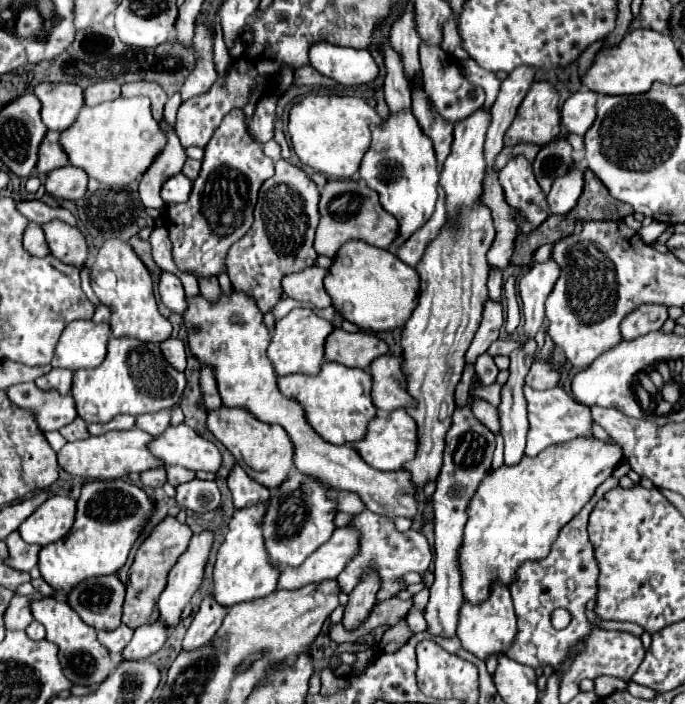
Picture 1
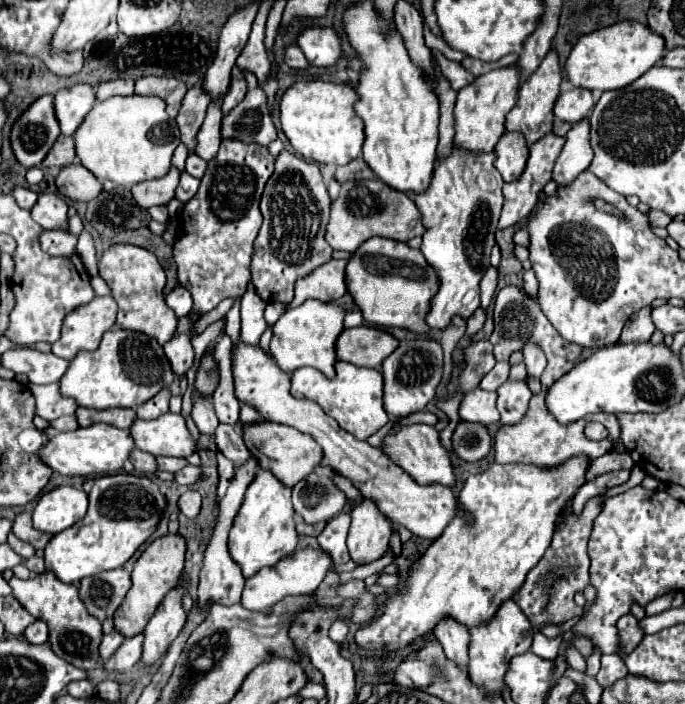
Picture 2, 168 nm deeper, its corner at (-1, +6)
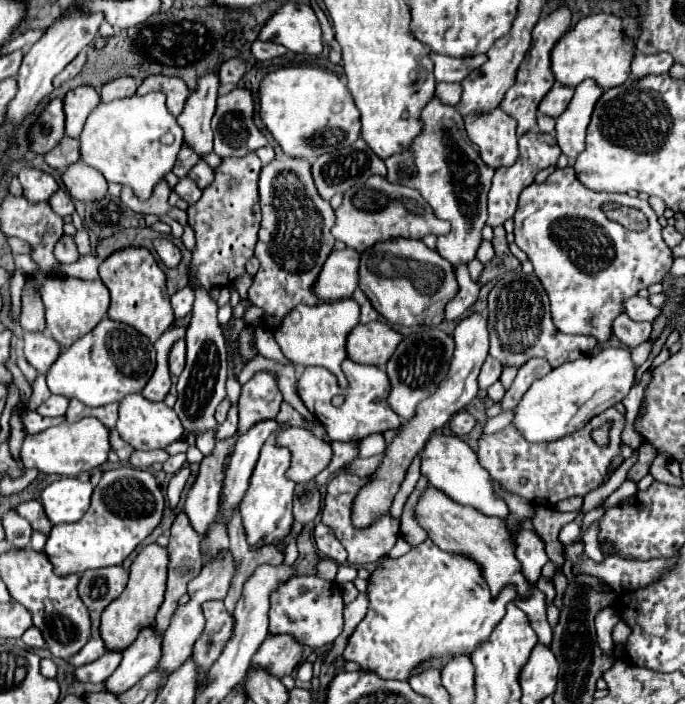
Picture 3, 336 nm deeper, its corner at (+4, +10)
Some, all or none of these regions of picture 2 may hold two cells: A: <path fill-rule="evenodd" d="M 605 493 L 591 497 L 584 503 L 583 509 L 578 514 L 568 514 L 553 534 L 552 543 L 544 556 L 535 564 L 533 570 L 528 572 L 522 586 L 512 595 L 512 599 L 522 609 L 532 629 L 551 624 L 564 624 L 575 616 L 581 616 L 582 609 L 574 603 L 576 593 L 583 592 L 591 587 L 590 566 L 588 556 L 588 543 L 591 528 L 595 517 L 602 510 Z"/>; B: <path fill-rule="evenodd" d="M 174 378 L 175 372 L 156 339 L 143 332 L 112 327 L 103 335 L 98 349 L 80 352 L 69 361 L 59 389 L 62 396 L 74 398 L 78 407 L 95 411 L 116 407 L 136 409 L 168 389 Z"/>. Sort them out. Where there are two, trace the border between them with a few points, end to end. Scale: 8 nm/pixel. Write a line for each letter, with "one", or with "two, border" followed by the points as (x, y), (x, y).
A: one
B: one

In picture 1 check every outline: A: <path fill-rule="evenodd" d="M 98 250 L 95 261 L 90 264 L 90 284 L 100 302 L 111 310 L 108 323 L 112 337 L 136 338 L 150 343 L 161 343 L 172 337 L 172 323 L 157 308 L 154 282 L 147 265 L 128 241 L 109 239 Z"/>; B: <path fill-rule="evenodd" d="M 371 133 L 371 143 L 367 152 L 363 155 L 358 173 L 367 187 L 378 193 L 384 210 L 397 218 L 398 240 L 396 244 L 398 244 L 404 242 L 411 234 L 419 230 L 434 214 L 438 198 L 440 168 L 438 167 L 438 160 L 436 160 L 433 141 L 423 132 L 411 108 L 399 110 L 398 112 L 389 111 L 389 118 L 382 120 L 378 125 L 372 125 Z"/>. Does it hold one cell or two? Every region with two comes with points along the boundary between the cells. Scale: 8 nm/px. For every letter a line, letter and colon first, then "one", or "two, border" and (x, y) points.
A: one
B: one

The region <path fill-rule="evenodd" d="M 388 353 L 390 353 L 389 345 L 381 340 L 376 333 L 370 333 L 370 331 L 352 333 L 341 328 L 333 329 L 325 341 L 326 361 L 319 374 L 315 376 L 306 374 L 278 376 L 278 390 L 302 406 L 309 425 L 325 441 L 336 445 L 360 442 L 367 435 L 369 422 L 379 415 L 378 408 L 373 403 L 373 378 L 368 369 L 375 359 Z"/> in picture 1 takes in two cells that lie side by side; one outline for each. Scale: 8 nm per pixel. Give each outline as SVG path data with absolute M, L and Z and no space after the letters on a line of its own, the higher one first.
M337 328L325 341L326 361L338 362L349 368L369 369L375 359L388 353L389 345L370 331L352 333Z
M325 361L319 374L278 376L278 390L302 406L309 425L330 444L357 443L365 438L368 424L379 415L372 398L373 378L368 369L349 368Z

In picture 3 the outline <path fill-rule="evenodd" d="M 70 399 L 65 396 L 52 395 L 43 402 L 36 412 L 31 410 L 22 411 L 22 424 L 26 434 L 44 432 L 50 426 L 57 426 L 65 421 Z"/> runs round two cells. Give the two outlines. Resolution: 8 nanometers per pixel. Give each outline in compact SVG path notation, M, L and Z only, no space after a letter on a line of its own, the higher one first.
M52 395L36 409L36 412L47 417L64 417L69 401L65 396Z
M31 410L22 411L22 424L26 434L44 432L50 426L57 426L65 421L65 417L47 417Z

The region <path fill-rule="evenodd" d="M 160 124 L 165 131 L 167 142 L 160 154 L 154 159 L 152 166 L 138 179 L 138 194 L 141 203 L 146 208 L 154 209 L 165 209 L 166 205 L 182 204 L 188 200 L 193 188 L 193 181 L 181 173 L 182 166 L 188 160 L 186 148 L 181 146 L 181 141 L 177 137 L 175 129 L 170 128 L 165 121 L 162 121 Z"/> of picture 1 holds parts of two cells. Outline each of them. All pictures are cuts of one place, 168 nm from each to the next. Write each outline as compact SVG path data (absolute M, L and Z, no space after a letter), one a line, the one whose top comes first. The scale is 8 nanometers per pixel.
M165 121L160 124L165 131L167 142L160 154L154 159L152 166L138 179L138 194L141 203L146 208L154 209L165 209L165 202L160 196L163 184L172 176L181 173L182 166L188 160L186 148L181 146L176 130L170 128Z
M179 173L163 184L160 196L165 205L182 204L188 200L193 188L193 181Z

